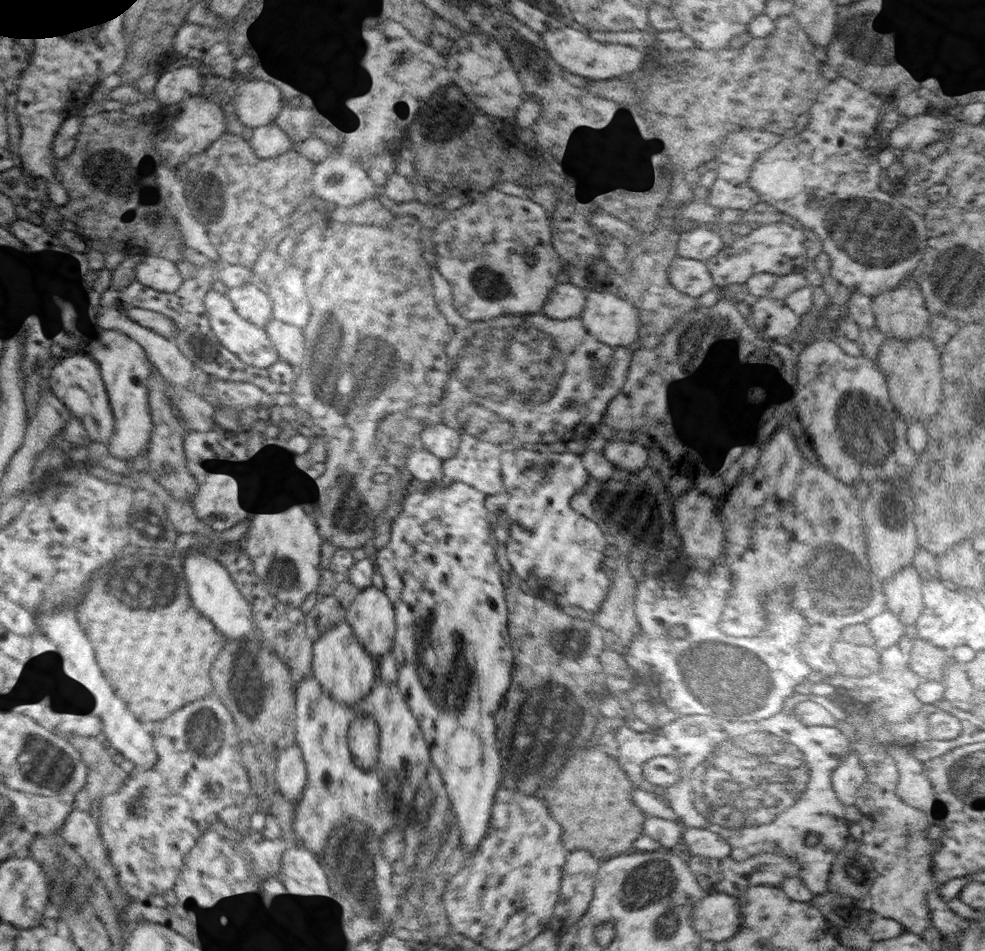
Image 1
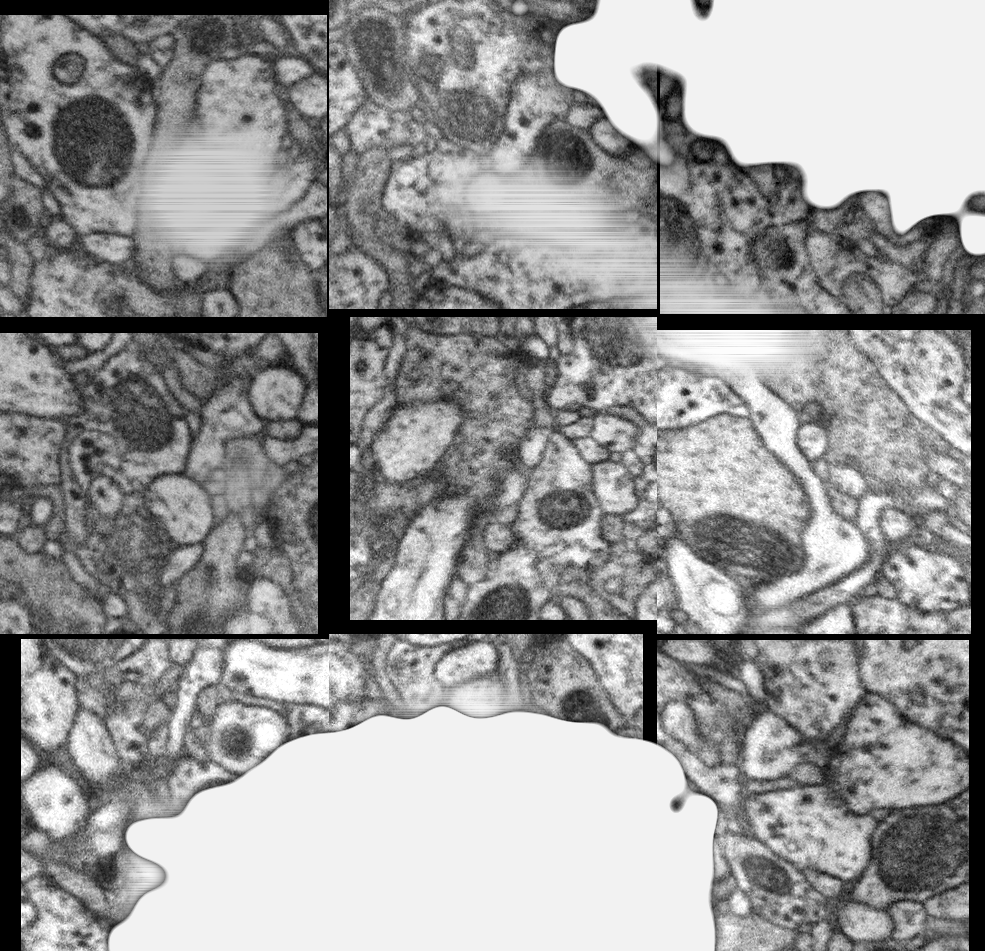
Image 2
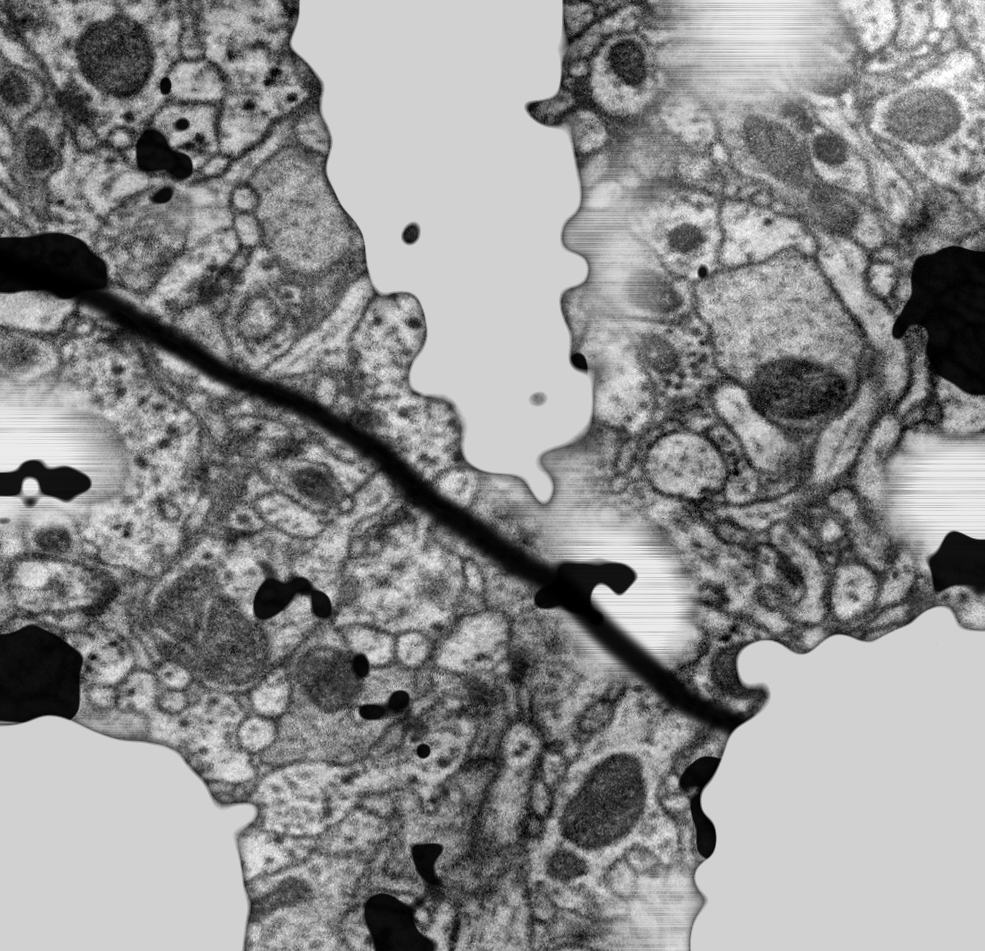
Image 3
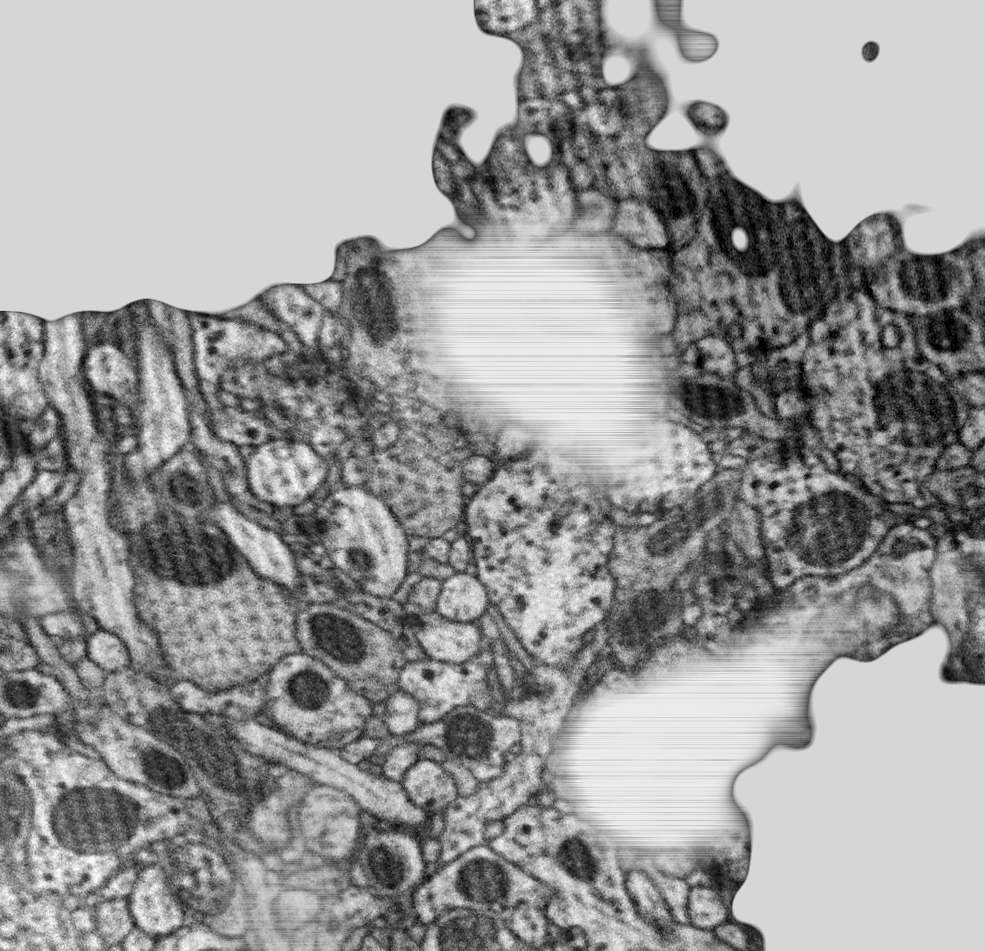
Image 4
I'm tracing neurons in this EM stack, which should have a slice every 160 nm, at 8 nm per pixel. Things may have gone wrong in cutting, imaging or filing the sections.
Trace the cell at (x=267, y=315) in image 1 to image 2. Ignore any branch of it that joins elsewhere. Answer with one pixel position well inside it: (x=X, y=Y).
(x=615, y=485)

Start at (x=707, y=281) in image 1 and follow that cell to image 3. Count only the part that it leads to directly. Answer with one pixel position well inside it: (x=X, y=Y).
(x=271, y=697)

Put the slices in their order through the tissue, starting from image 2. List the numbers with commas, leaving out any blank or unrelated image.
2, 3, 4, 1

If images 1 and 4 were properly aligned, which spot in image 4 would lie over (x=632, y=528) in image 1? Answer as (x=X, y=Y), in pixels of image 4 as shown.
(x=725, y=416)

